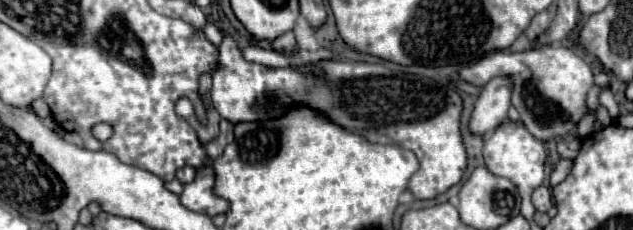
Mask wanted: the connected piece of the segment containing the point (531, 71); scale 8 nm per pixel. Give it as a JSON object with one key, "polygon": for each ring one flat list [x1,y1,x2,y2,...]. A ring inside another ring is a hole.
{"polygon":[[543,45,539,49,529,49,525,53,495,51,485,55,475,65,463,67,459,75,463,81,479,87,487,85,493,77,511,77,511,103,519,111,523,127,539,141,549,143,573,133,581,117,589,113,585,101,589,89,593,87,593,71,579,55,575,55,567,47]]}

